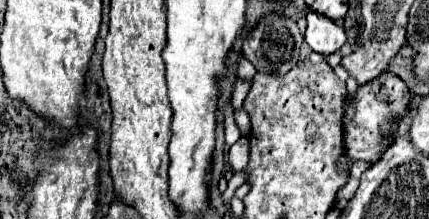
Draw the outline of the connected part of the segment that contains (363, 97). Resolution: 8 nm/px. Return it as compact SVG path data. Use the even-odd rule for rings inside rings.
M383 72L371 82L357 88L355 96L347 104L343 114L343 140L345 140L345 154L349 160L363 160L363 162L377 162L381 154L389 148L393 138L393 126L397 118L401 118L411 104L411 92L405 82L391 74Z

